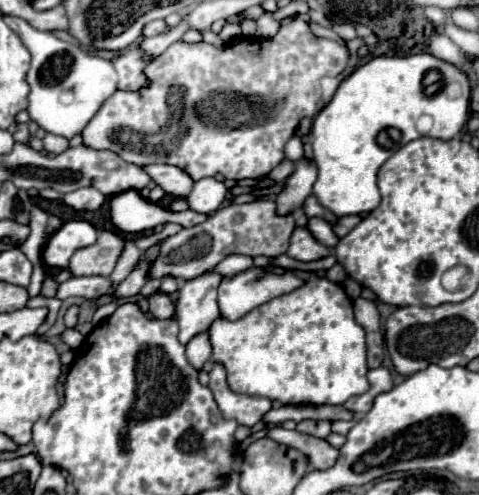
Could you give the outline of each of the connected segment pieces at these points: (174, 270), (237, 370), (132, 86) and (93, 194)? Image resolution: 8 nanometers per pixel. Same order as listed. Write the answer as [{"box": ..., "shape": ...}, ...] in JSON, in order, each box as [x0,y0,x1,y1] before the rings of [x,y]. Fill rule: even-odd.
[{"box":[147,200,295,280],"shape":[[[257,200],[249,204],[229,204],[211,214],[203,224],[193,228],[183,228],[175,236],[169,236],[161,242],[157,258],[149,264],[147,278],[165,278],[173,276],[177,280],[193,280],[217,266],[223,258],[231,254],[247,254],[247,256],[279,256],[289,248],[291,232],[295,230],[293,216],[277,216],[273,200]],[[241,214],[241,222],[233,222],[231,218]]]},{"box":[209,272,369,404],"shape":[[[309,272],[297,274],[305,278],[305,286],[299,290],[273,298],[235,322],[225,318],[217,318],[217,322],[213,322],[209,328],[213,360],[225,366],[227,384],[235,394],[261,396],[281,404],[345,404],[351,396],[359,396],[369,390],[365,330],[355,322],[353,304],[339,284],[317,278]]]},{"box":[113,44,151,92],"shape":[[[135,44],[133,48],[117,54],[113,60],[113,66],[119,74],[119,82],[117,82],[117,90],[131,90],[137,92],[141,88],[149,86],[149,78],[145,76],[145,66],[151,62],[145,58],[145,52],[139,44]]]},{"box":[63,188,105,210],"shape":[[[81,188],[65,194],[63,202],[75,210],[97,210],[105,202],[105,196],[97,188]]]}]

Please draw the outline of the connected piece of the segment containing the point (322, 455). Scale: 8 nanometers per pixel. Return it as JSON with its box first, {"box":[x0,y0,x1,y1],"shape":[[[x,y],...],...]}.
{"box":[267,426,339,470],"shape":[[[275,426],[269,430],[267,434],[271,440],[275,440],[277,444],[285,444],[289,448],[297,448],[301,450],[313,468],[317,470],[327,470],[337,462],[337,454],[339,450],[335,450],[333,446],[329,446],[325,440],[321,438],[313,438],[307,434],[299,434],[297,430],[285,430],[283,426]]]}

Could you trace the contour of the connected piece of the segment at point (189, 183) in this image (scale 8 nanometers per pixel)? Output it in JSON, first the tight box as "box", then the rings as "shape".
{"box":[143,164,193,198],"shape":[[[149,164],[143,166],[143,170],[151,176],[151,180],[161,186],[167,194],[175,198],[187,198],[193,190],[193,180],[187,172],[183,172],[177,166],[171,164]]]}

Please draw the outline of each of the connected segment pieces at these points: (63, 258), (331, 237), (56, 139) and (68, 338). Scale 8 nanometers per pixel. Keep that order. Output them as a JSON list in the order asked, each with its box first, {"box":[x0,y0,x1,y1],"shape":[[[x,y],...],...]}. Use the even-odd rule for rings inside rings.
[{"box":[43,220,97,268],"shape":[[[71,220],[51,234],[43,246],[43,262],[53,268],[65,268],[75,250],[95,244],[97,230],[85,220]]]},{"box":[306,218,339,248],"shape":[[[309,218],[306,226],[315,239],[321,244],[327,244],[329,248],[333,248],[333,246],[339,242],[339,238],[335,236],[335,232],[331,230],[331,225],[321,218]]]},{"box":[43,134,69,154],"shape":[[[47,134],[47,136],[43,138],[43,148],[45,148],[45,152],[49,152],[49,154],[61,154],[61,152],[65,152],[65,150],[69,148],[69,140],[63,138],[63,136]]]},{"box":[61,328,85,350],"shape":[[[67,328],[61,335],[62,341],[67,344],[71,349],[77,350],[81,344],[85,341],[85,336],[83,336],[75,328]]]}]

